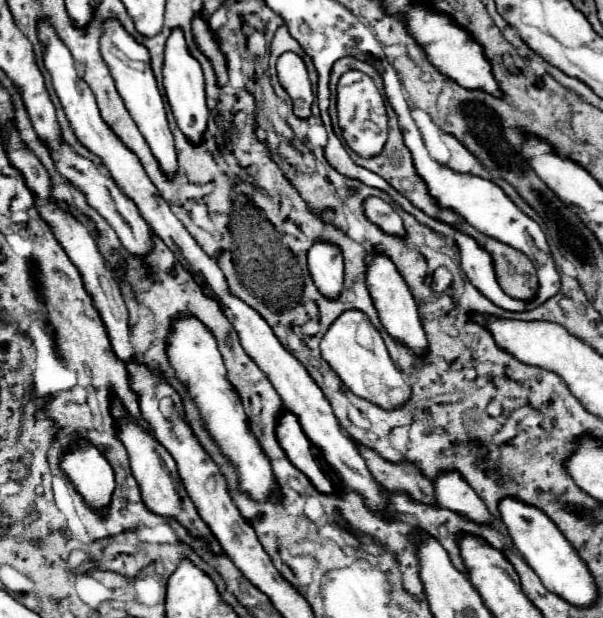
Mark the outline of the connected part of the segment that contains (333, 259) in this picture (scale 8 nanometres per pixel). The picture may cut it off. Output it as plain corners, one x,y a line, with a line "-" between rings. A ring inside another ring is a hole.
316,242
308,252
308,270
322,296
330,300
336,300
340,296
344,262
336,246

